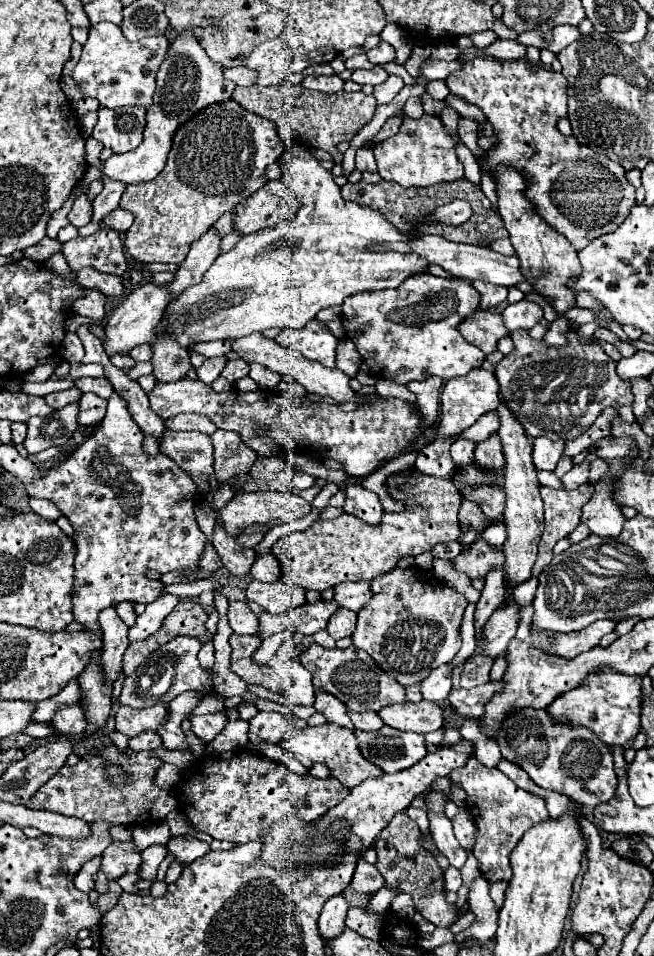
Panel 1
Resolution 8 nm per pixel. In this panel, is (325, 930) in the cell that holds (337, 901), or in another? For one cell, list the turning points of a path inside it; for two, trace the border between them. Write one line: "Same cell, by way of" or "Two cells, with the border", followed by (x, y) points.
Same cell, by way of (331, 907), (324, 923)

